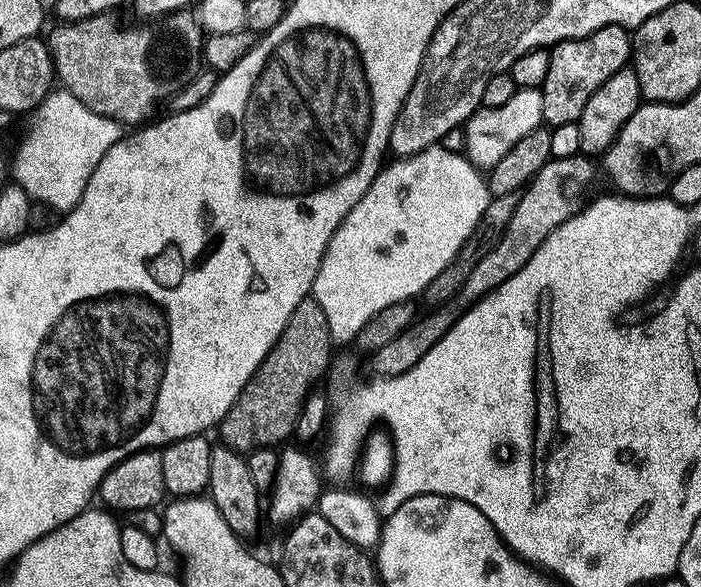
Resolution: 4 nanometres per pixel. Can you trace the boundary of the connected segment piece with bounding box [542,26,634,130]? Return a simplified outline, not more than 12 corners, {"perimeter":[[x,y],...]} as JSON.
{"perimeter":[[606,26],[551,49],[544,124],[579,125],[590,98],[632,58]]}

